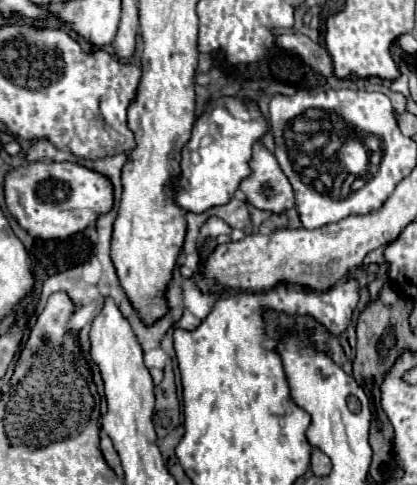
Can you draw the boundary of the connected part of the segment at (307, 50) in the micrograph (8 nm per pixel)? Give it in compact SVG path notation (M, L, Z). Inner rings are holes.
M281 34L277 36L277 44L285 50L295 50L307 66L321 72L329 84L337 84L337 76L333 74L331 58L327 56L327 50L321 48L317 42L307 38L305 34Z

